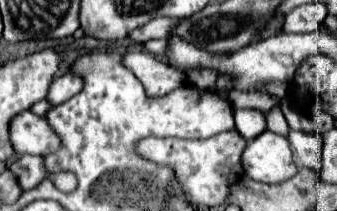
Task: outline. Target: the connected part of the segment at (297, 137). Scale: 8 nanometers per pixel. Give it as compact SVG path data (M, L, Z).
M289 130L287 140L291 144L293 156L297 160L297 164L301 166L309 166L313 170L321 168L321 156L319 156L319 148L321 148L321 136L315 132L299 132L299 130Z

